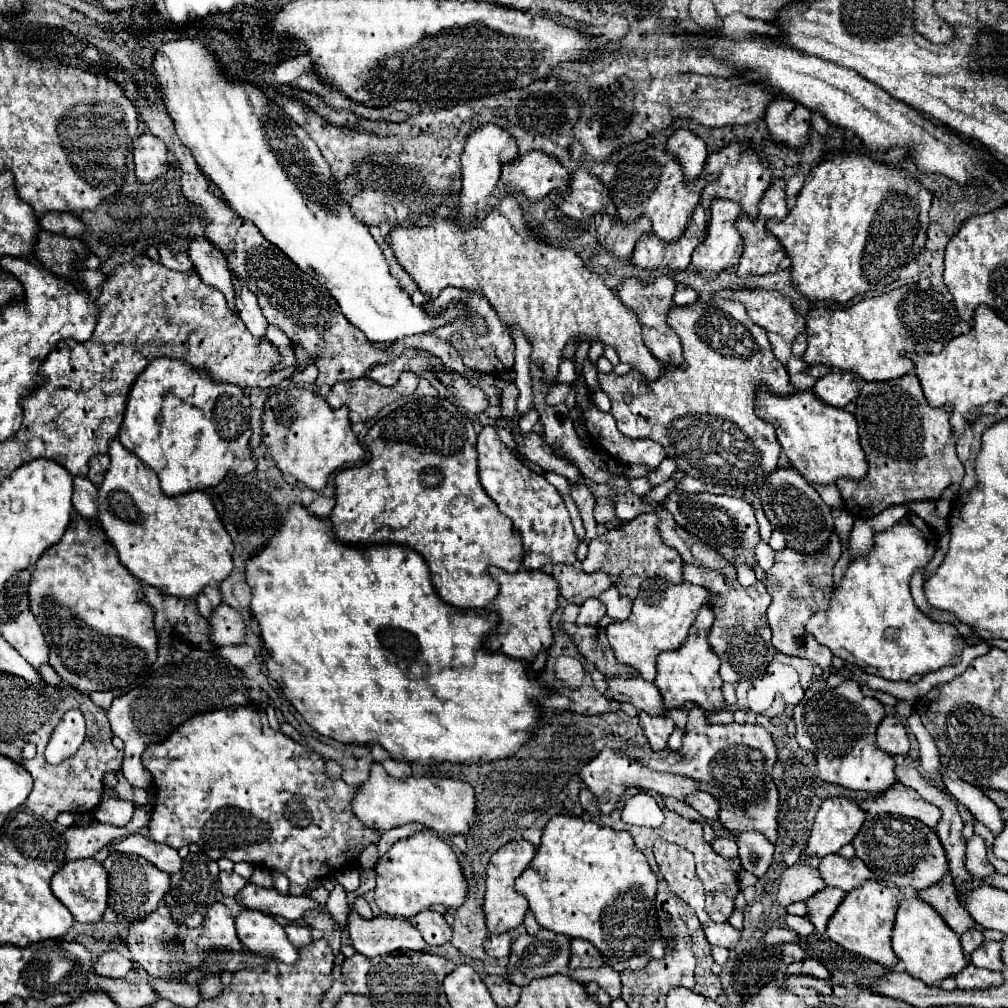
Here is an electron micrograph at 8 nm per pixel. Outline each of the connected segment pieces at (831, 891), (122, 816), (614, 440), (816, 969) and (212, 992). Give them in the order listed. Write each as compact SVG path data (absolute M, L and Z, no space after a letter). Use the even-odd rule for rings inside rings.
M825 888L807 900L807 920L817 928L817 932L825 932L827 920L833 916L843 896L845 892L839 888Z
M115 798L111 802L99 804L99 810L95 810L95 820L103 824L113 824L113 826L125 826L131 816L133 816L133 804L121 798Z
M579 376L574 382L573 385L576 390L576 400L577 405L581 406L583 416L585 416L585 424L587 424L587 430L589 430L589 438L593 442L593 446L597 450L603 450L607 452L611 458L615 458L617 462L621 464L643 464L647 466L649 472L653 472L665 458L665 450L663 446L659 446L657 442L653 440L633 440L633 438L627 438L625 434L621 434L617 430L617 424L615 424L615 418L611 414L605 414L605 412L599 412L597 408L593 408L593 404L590 400L590 390L585 384L583 377Z
M803 958L803 960L797 960L797 962L789 964L787 966L787 974L811 974L811 976L825 978L825 980L831 978L829 970L815 958Z
M207 978L207 982L199 982L199 988L203 998L215 998L223 990L219 978Z

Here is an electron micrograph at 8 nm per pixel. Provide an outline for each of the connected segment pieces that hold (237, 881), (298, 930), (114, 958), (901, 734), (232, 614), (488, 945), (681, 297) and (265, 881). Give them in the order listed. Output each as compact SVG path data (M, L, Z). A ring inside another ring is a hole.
M221 872L219 874L219 884L221 884L221 892L225 896L235 896L247 884L247 880L241 878L235 872Z
M289 924L285 926L285 933L289 942L295 944L297 948L303 948L312 941L311 930L309 926L297 926L297 924Z
M107 952L101 958L97 958L93 972L97 976L105 976L105 978L125 978L125 974L133 968L133 962L125 956L121 956L119 952Z
M885 716L877 728L877 746L891 756L907 754L909 736L897 716Z
M223 604L215 608L215 614L209 618L211 630L213 630L213 640L217 646L229 646L229 644L243 644L247 636L247 624L243 616Z
M507 932L491 934L485 940L485 950L493 958L507 958L509 950L511 950L511 944L513 944L513 940L511 940L511 936Z
M677 284L677 292L675 292L675 306L691 306L699 300L699 294L683 284Z
M255 866L255 872L253 872L253 876L249 878L249 882L259 884L259 886L267 886L267 888L273 888L273 880L271 880L269 870L259 868L259 866Z

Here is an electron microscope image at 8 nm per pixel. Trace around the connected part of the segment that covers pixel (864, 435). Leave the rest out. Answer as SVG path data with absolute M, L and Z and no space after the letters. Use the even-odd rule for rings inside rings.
M915 374L901 376L897 380L887 382L863 382L857 396L857 410L855 418L859 424L859 438L861 446L867 454L869 472L863 482L839 480L837 488L841 490L845 508L853 518L871 518L881 514L885 508L909 502L923 502L923 500L939 500L943 490L951 484L961 484L963 480L963 462L957 458L955 452L955 438L951 434L949 418L953 408L941 406L931 408L923 396L921 384Z

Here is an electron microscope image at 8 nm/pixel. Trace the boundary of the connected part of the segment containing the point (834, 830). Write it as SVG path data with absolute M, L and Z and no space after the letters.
M827 798L811 828L807 856L823 858L849 844L865 822L865 812L849 798Z

